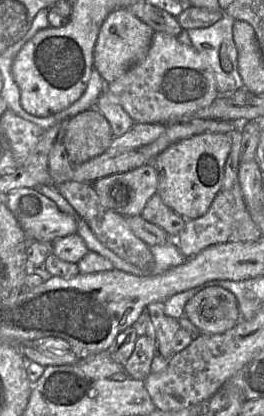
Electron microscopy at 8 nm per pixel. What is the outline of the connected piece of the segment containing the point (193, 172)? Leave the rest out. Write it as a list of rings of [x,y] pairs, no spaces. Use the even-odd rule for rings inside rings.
[[[203,133],[168,146],[153,160],[158,175],[156,193],[162,202],[186,220],[203,216],[222,188],[230,149],[230,138],[225,133]]]

